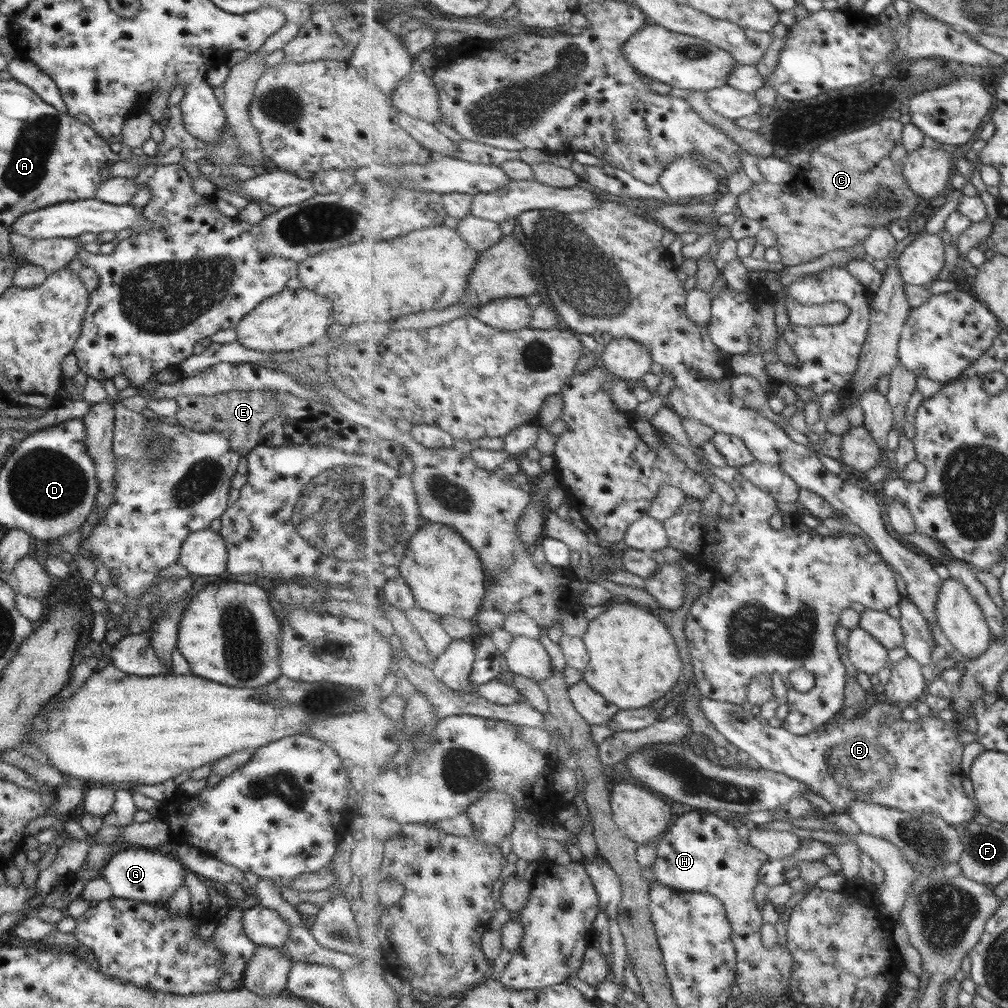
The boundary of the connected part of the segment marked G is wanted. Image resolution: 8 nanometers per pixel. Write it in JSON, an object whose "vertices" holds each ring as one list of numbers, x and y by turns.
{"vertices":[[124,849,109,857,101,874,112,890,112,896,125,900,146,903,166,903,169,897,182,884,185,868,179,861,167,858,164,851,152,849]]}

